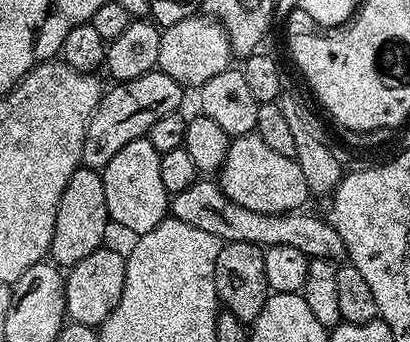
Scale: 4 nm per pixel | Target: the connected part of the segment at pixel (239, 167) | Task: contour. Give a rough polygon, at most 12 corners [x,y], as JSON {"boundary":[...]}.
{"boundary":[[255,134],[230,139],[219,183],[256,212],[311,200],[294,157]]}

